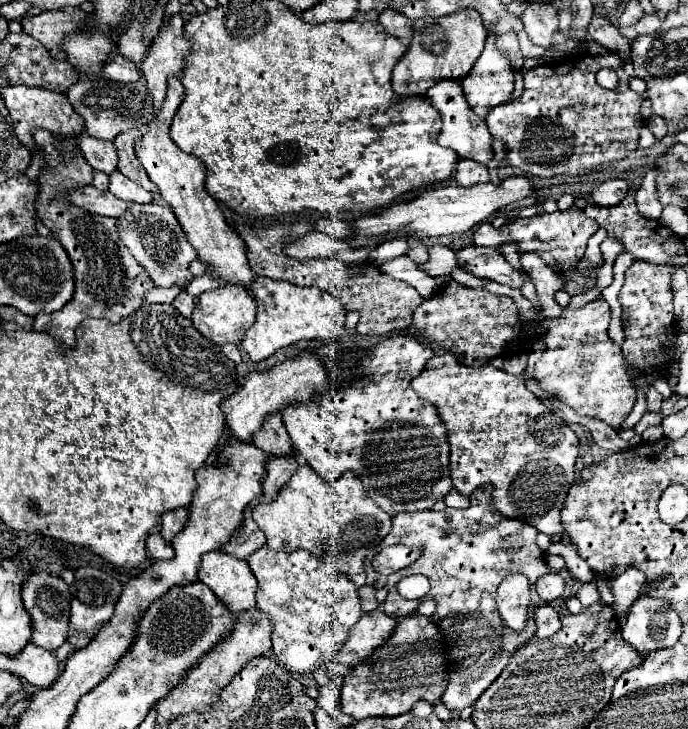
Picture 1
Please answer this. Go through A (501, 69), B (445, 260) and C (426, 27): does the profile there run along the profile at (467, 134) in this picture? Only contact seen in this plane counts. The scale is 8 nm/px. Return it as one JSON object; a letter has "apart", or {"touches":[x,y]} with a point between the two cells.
{"A":{"touches":[468,102]},"B":"apart","C":{"touches":[440,80]}}

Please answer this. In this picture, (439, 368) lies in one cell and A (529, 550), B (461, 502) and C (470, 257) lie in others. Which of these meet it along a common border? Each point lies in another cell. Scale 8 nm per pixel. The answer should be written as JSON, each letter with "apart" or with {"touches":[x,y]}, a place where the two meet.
{"A":{"touches":[500,512]},"B":{"touches":[460,493]},"C":"apart"}

